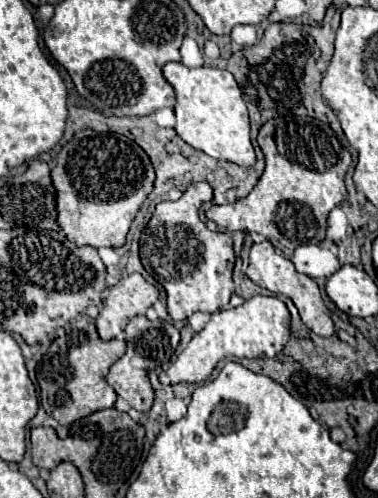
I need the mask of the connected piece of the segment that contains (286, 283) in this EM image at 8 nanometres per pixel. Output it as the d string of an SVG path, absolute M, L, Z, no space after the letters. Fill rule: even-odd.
M270 241L254 243L254 245L252 245L252 249L250 249L250 265L248 265L248 269L246 269L246 275L248 275L256 285L260 285L260 287L264 287L264 289L268 289L268 291L272 291L272 293L288 295L288 297L294 301L294 305L296 305L296 309L298 309L298 313L300 313L300 317L302 317L302 323L304 323L310 331L314 331L316 335L320 335L320 337L330 337L330 335L334 333L334 323L332 323L332 319L330 319L330 315L328 315L328 309L326 309L326 305L324 305L324 301L322 301L322 295L320 295L320 289L318 289L316 281L312 281L308 275L298 273L298 271L294 269L294 263L292 263L288 257L280 255Z

